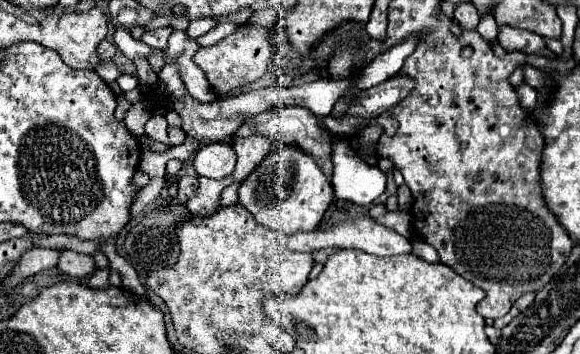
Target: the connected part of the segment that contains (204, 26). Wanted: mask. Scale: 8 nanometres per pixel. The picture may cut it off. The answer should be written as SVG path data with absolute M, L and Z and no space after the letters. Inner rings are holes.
M213 16L197 18L197 20L193 20L193 22L189 24L189 28L187 28L187 34L191 32L191 36L195 38L195 36L197 36L197 32L199 32L199 36L203 36L203 34L205 34L205 32L209 32L211 28L215 28L215 24L217 24L217 18L213 18Z

